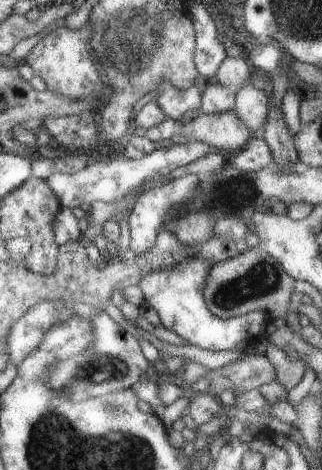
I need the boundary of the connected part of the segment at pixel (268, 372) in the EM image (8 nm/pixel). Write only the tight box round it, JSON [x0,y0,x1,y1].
[192,352,277,399]

